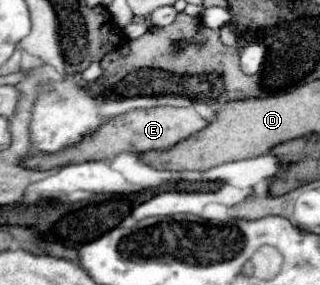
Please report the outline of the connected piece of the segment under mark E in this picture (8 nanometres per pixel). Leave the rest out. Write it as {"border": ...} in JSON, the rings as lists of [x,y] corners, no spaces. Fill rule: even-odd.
{"border":[[[153,107],[143,111],[131,111],[125,115],[115,117],[111,123],[107,123],[101,131],[87,137],[75,147],[63,149],[53,155],[35,155],[25,161],[29,169],[55,169],[61,165],[71,163],[85,163],[85,161],[101,161],[107,157],[115,157],[121,153],[141,153],[141,151],[167,151],[169,147],[177,145],[179,141],[189,139],[189,135],[195,135],[205,127],[207,119],[203,119],[193,107]]]}

